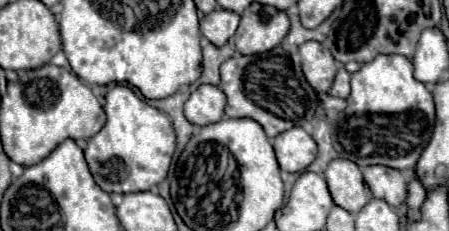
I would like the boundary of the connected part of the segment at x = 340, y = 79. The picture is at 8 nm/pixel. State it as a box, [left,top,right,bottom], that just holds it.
[329,68,351,98]

